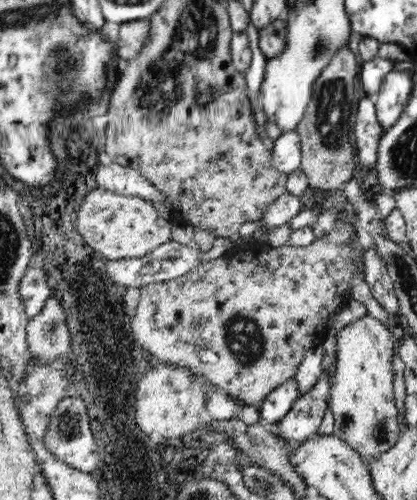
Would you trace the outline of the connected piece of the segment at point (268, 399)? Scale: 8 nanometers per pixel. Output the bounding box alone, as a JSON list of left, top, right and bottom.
[259,378,300,424]

